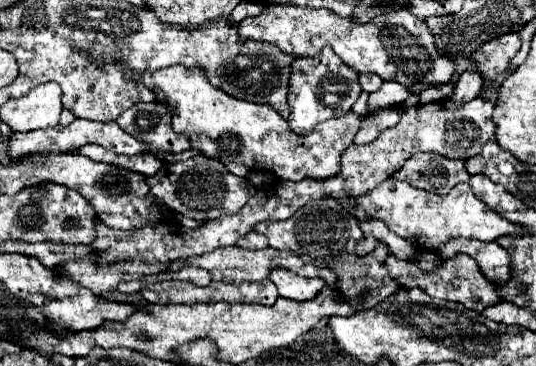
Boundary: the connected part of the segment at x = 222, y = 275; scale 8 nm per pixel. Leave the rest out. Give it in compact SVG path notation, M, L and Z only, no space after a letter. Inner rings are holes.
M229 245L225 249L215 249L215 251L209 251L205 253L203 257L191 257L189 261L171 261L169 263L169 271L179 271L187 265L193 265L193 267L201 267L201 269L207 269L211 273L211 279L213 281L233 281L233 283L243 283L243 281L261 281L269 275L269 269L271 267L285 267L285 269L291 269L293 273L297 275L303 275L303 277L321 277L325 279L325 283L331 287L331 289L337 289L335 287L335 273L331 269L319 269L315 265L309 265L309 263L303 263L295 253L289 253L289 251L277 251L273 247L265 247L261 251L249 251L249 249L241 249L237 245Z

